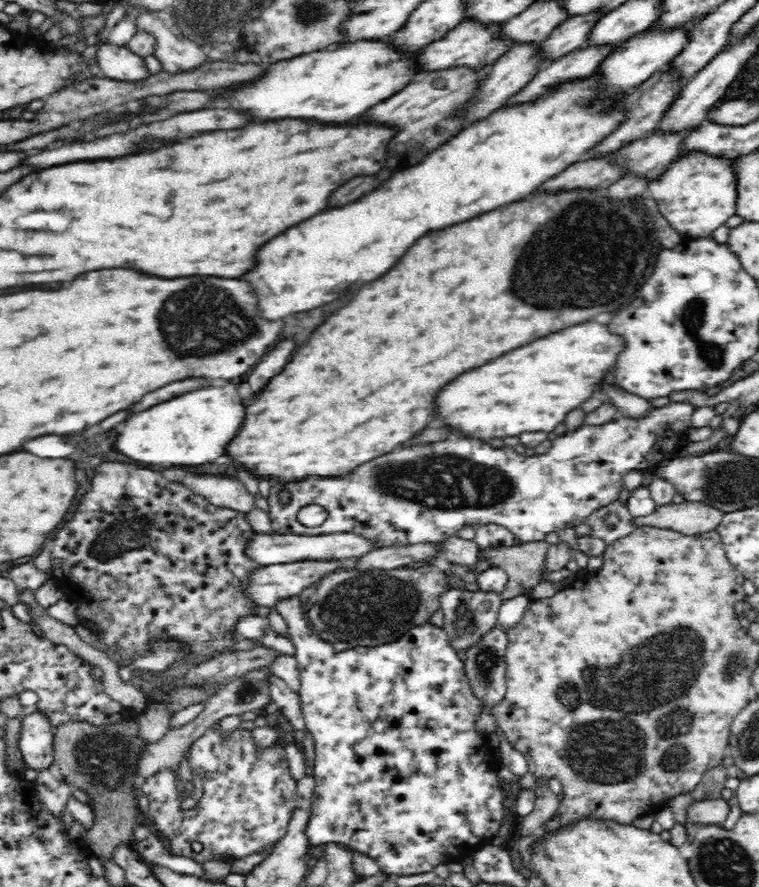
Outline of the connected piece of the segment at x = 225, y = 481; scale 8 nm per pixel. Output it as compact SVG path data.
M188 476L186 486L196 494L204 495L214 505L244 511L254 510L256 500L244 483L236 478L216 476Z

